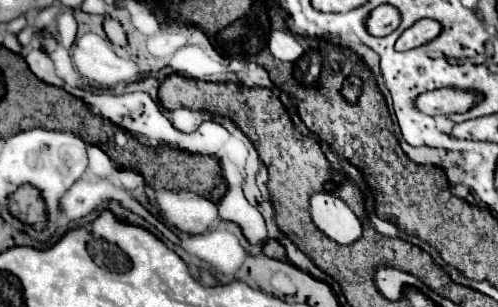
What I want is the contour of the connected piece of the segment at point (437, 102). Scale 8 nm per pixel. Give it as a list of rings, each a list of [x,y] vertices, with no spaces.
[[[435,89],[425,91],[415,99],[415,107],[425,115],[449,115],[449,113],[463,113],[473,107],[481,99],[475,91],[461,91],[461,89]]]

